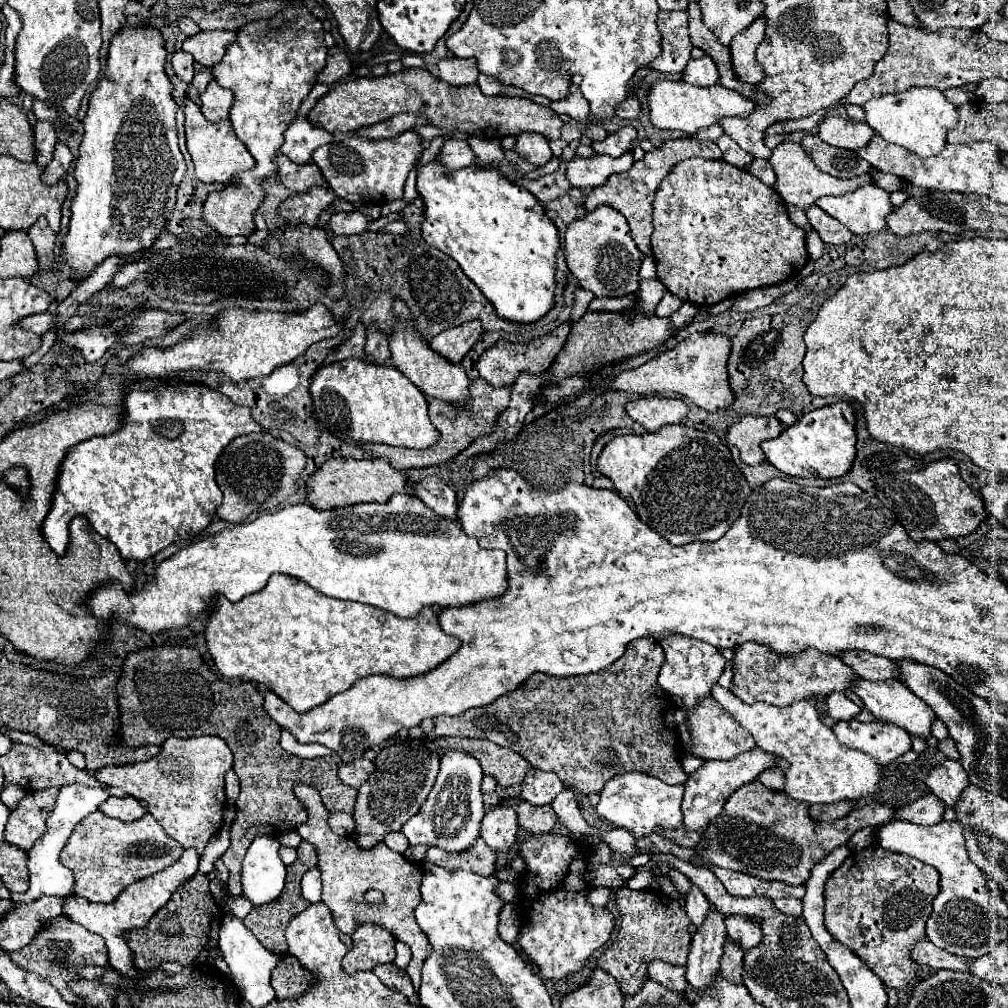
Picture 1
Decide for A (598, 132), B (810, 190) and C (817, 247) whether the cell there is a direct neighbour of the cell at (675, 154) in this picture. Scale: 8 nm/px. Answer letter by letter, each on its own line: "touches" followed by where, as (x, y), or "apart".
A: apart
B: apart
C: apart

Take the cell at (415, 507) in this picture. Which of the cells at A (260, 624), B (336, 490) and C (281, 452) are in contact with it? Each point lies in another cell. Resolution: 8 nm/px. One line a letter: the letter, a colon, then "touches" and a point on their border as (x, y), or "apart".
A: touches (322, 593)
B: touches (354, 503)
C: touches (272, 512)

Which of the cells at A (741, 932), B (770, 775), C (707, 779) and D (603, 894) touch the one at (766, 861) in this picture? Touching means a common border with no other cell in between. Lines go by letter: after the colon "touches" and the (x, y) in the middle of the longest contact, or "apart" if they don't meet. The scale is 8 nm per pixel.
A: apart
B: touches (766, 786)
C: touches (726, 802)
D: apart

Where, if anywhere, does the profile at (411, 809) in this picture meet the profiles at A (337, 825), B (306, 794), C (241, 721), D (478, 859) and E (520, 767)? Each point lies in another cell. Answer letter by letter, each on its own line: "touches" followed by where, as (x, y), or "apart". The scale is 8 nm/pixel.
A: touches (354, 823)
B: touches (363, 847)
C: touches (355, 801)
D: apart
E: touches (433, 747)

